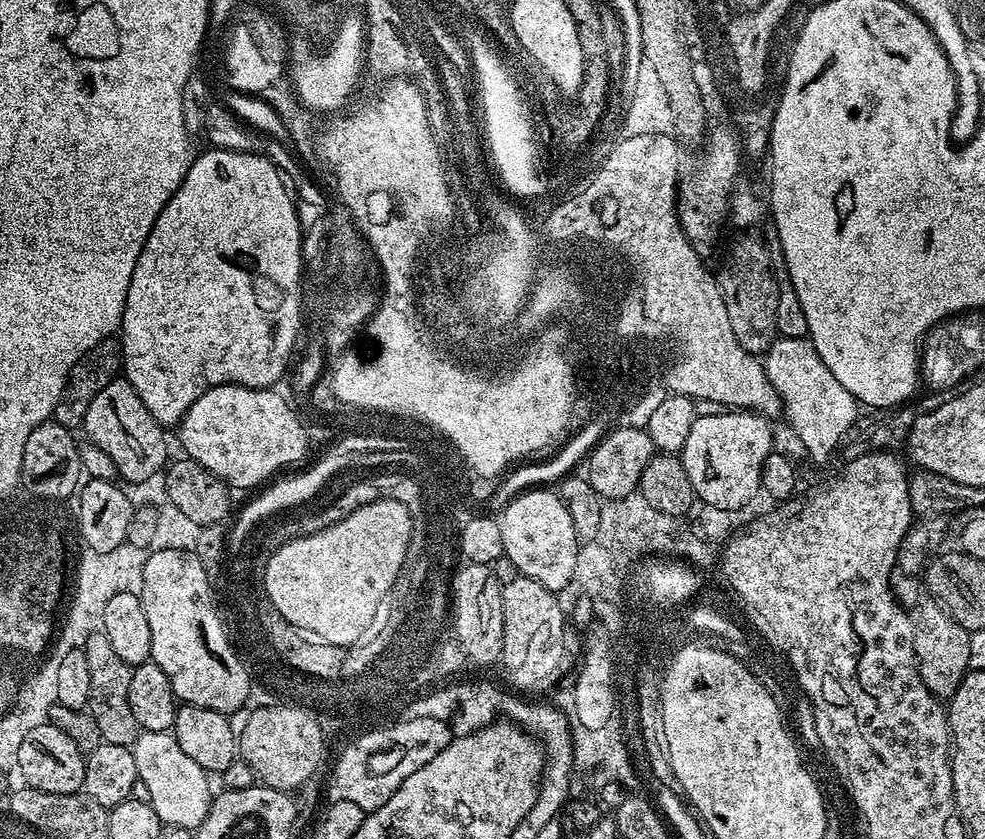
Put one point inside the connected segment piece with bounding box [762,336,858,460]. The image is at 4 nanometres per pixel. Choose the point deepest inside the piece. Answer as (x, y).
(821, 412)

